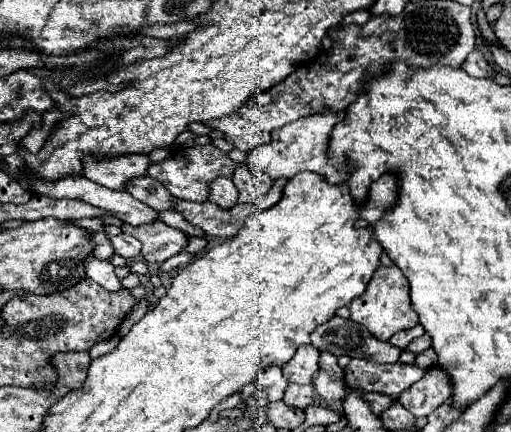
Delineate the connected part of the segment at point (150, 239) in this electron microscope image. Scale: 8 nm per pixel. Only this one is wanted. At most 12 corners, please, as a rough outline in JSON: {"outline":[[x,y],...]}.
{"outline":[[160,219],[122,231],[142,243],[146,263],[164,263],[188,245],[180,229]]}

